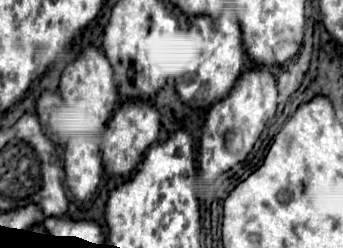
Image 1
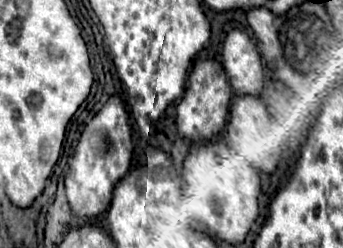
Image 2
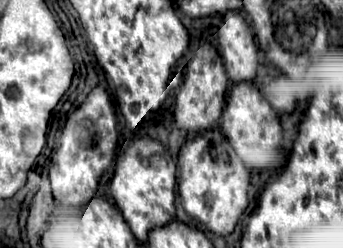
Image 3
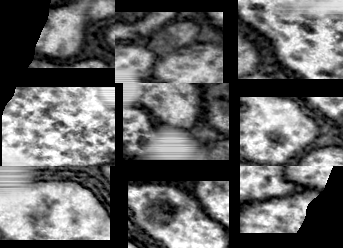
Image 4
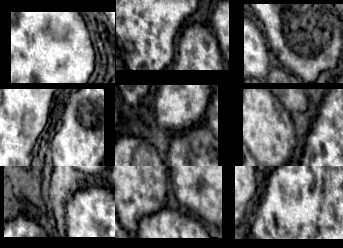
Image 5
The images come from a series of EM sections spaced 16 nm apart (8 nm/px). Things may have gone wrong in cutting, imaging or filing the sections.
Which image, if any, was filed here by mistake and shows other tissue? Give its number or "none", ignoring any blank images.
none

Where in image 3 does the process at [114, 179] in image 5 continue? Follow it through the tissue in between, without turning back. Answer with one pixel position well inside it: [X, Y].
[143, 191]

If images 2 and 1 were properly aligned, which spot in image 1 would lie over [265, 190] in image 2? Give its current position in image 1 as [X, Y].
[100, 28]

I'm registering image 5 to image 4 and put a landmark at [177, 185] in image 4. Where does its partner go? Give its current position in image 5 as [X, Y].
[119, 117]

